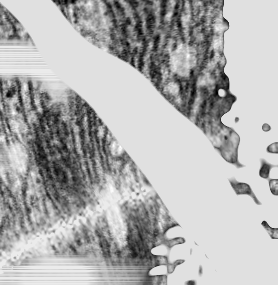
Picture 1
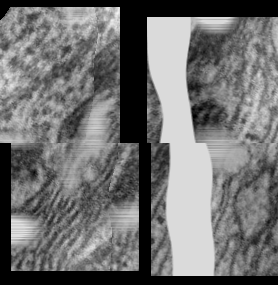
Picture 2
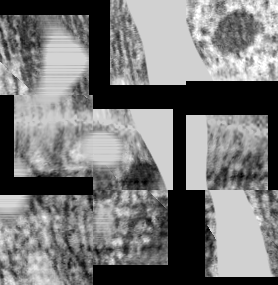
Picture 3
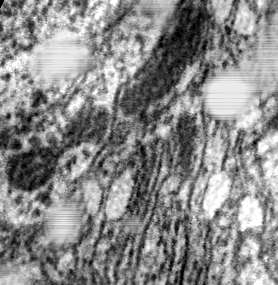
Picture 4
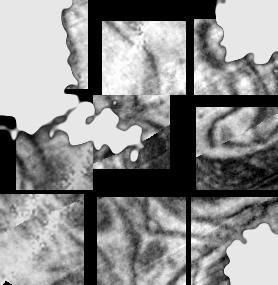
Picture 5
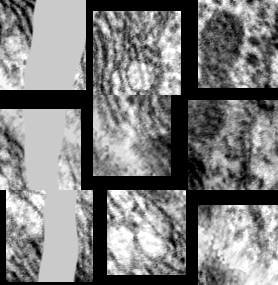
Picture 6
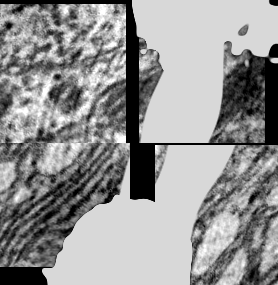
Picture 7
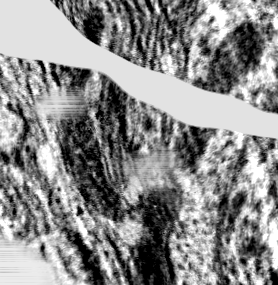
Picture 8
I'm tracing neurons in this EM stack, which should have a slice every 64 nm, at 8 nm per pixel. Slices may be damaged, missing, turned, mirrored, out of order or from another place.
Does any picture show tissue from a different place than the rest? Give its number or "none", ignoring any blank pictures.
5

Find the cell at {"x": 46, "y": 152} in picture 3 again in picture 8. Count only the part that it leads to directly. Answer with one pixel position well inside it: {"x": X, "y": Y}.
{"x": 0, "y": 130}

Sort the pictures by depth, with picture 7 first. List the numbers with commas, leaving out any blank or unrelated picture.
7, 4, 6, 1, 8, 2, 3

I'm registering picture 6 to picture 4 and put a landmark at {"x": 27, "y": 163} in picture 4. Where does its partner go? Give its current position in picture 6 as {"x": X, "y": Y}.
{"x": 227, "y": 40}

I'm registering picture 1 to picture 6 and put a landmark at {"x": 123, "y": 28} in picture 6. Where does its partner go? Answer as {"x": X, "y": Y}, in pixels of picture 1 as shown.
{"x": 173, "y": 5}

